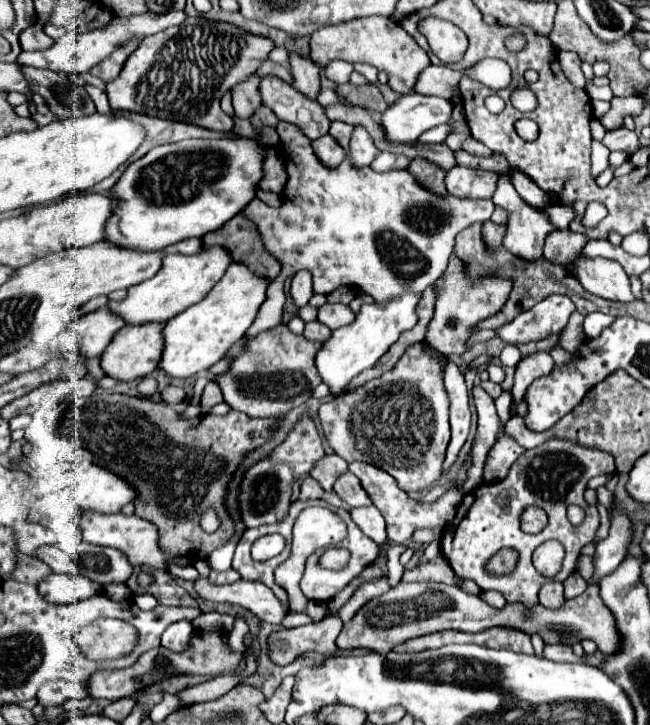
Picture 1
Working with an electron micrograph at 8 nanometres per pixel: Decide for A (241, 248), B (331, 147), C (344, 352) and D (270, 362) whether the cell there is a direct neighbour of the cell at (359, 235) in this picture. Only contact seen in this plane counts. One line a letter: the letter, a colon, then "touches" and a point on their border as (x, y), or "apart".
A: touches (264, 244)
B: touches (321, 161)
C: touches (397, 296)
D: touches (262, 331)

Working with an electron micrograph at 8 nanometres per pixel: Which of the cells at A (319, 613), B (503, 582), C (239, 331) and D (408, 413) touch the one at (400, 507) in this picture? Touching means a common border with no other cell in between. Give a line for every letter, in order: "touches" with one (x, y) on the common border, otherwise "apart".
A: apart
B: touches (458, 506)
C: apart
D: touches (385, 472)

